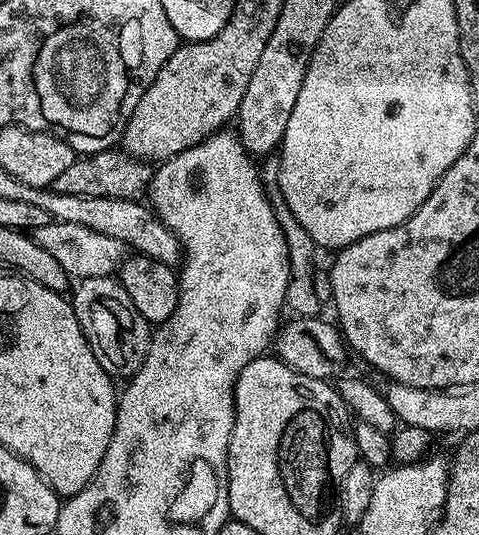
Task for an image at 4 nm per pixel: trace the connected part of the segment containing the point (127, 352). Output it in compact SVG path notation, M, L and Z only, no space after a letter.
M114 275L88 277L73 288L72 302L80 329L102 368L112 377L135 375L140 365L144 365L144 357L150 348L152 324L142 316L140 309L136 309L136 305L132 305L132 297L121 281Z

